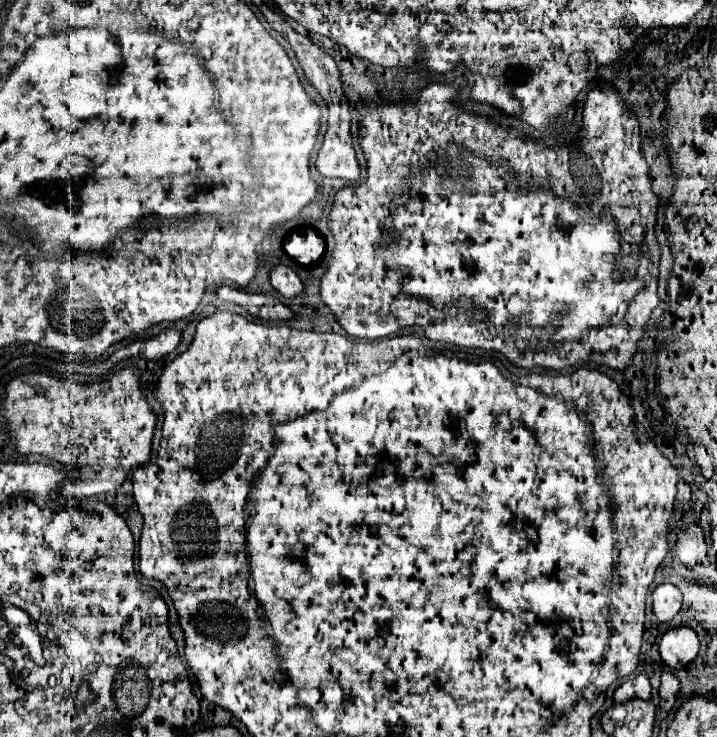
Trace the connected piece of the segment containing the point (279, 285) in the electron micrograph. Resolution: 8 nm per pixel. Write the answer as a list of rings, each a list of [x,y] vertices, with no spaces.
[[[277,264],[271,270],[271,286],[287,300],[293,300],[293,298],[305,294],[305,286],[303,286],[301,278],[297,276],[297,272],[283,264]]]

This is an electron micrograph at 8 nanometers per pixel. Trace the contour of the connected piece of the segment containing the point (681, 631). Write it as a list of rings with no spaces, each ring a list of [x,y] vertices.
[[[687,626],[667,630],[659,642],[661,658],[665,666],[669,666],[671,670],[685,668],[697,656],[697,650],[699,650],[699,638]]]

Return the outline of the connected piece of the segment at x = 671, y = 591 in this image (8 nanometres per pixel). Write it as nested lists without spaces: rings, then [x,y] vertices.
[[[659,584],[653,590],[653,614],[659,622],[673,620],[681,610],[681,592],[673,584]]]

